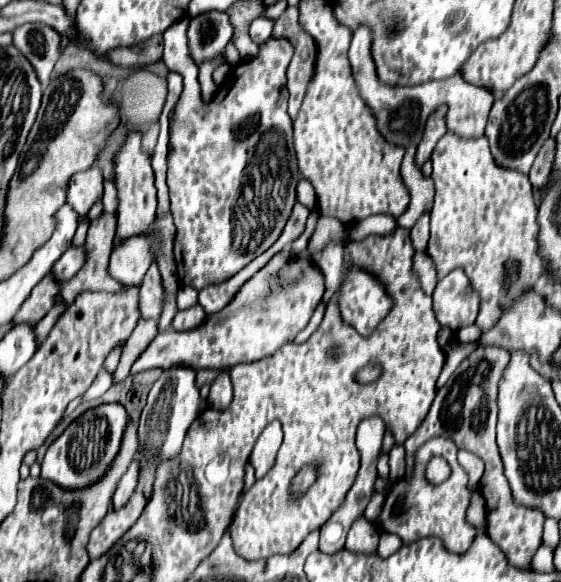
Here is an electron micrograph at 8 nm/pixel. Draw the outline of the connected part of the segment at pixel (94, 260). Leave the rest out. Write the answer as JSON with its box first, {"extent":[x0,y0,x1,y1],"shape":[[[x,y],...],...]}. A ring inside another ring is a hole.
{"extent":[61,212,125,302],"shape":[[[103,212],[97,220],[90,221],[85,240],[85,266],[81,266],[73,280],[61,286],[61,296],[65,302],[73,302],[73,298],[85,290],[103,290],[115,294],[125,290],[125,284],[107,274],[107,260],[111,254],[116,227],[116,215],[111,213]]]}

